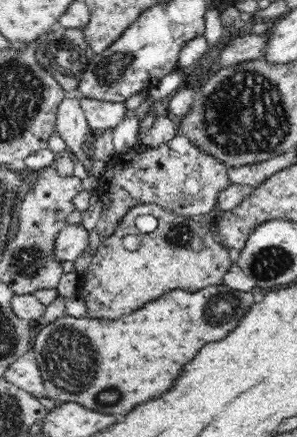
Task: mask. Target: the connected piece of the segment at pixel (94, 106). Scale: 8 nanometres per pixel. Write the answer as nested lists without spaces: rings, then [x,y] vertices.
[[[78,97],[77,99],[89,122],[88,127],[93,130],[115,129],[127,115],[127,108],[123,103],[100,101],[89,97]]]

